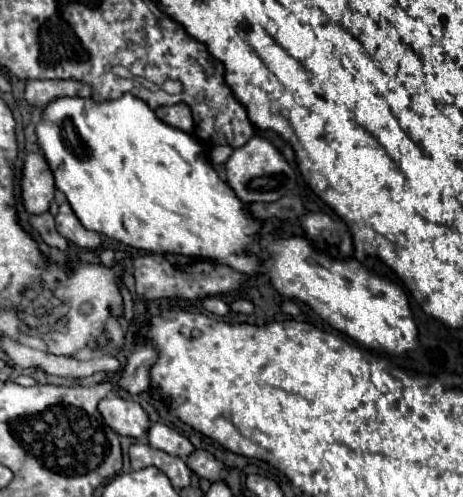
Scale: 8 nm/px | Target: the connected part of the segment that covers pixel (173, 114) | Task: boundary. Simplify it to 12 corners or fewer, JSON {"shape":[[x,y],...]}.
{"shape":[[184,102],[156,110],[162,122],[190,133],[190,106]]}

